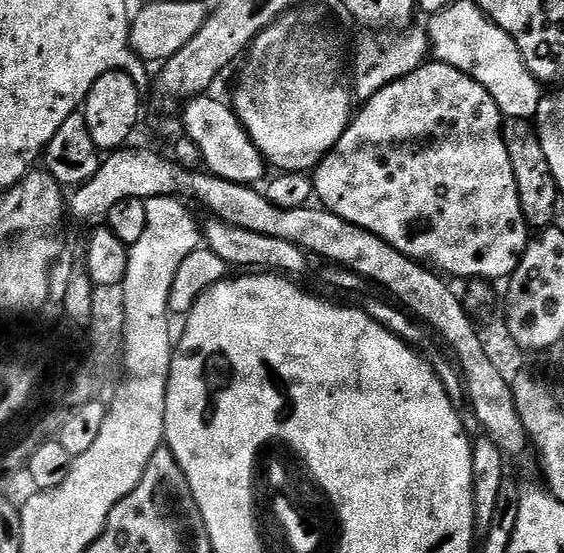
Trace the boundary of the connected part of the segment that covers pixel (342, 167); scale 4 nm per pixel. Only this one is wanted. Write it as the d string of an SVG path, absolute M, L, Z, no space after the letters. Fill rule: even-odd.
M428 60L409 76L381 88L381 92L377 92L377 96L362 103L361 109L363 111L360 114L358 111L352 117L341 140L337 140L335 147L319 161L319 165L313 171L314 197L317 199L318 205L324 210L341 216L341 220L349 220L349 224L357 224L357 228L365 228L369 232L373 232L373 236L381 236L381 240L393 244L393 248L397 248L405 256L414 258L416 262L430 264L436 271L442 272L444 275L452 274L455 278L467 278L466 280L510 279L521 256L527 250L529 227L521 212L517 180L513 176L513 163L509 161L509 152L505 148L503 139L505 119L500 114L493 96L489 96L489 92L485 92L485 88L481 88L481 84L477 84L477 80L465 76L465 72L444 62Z

